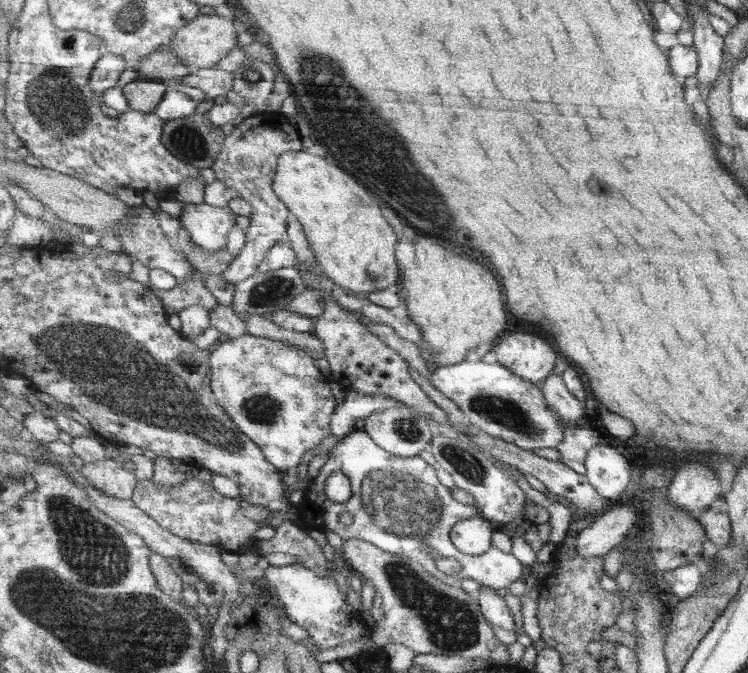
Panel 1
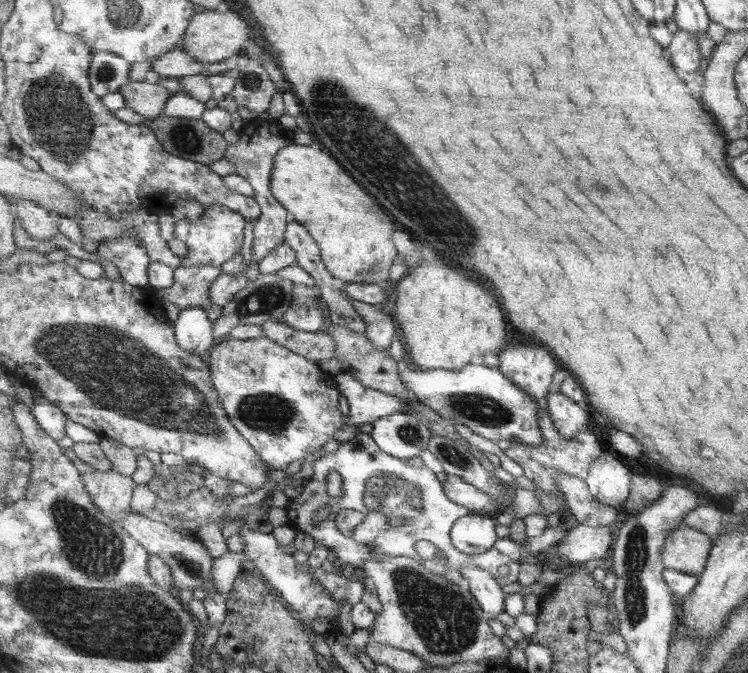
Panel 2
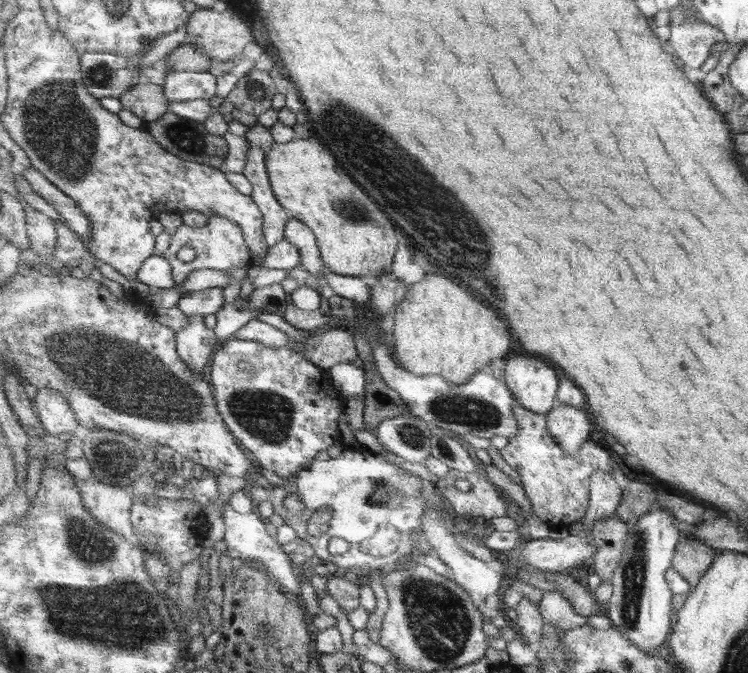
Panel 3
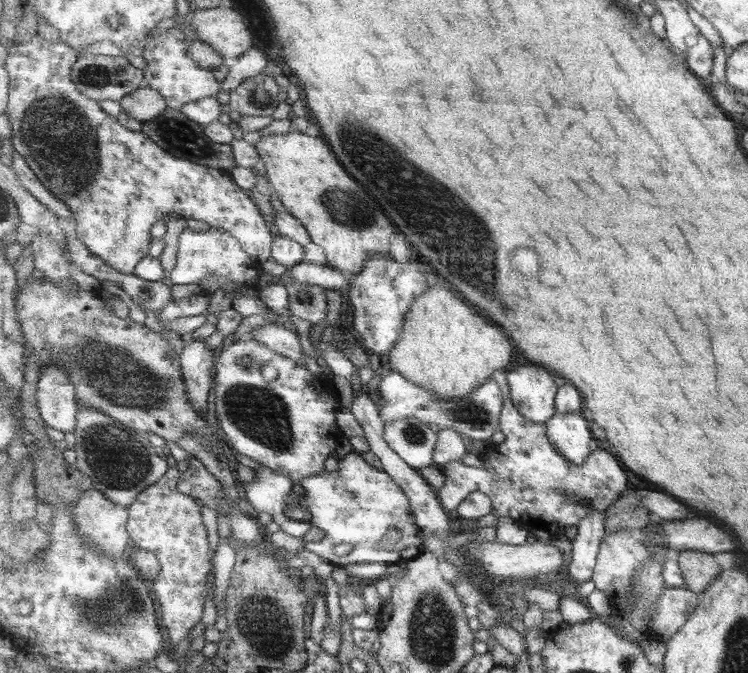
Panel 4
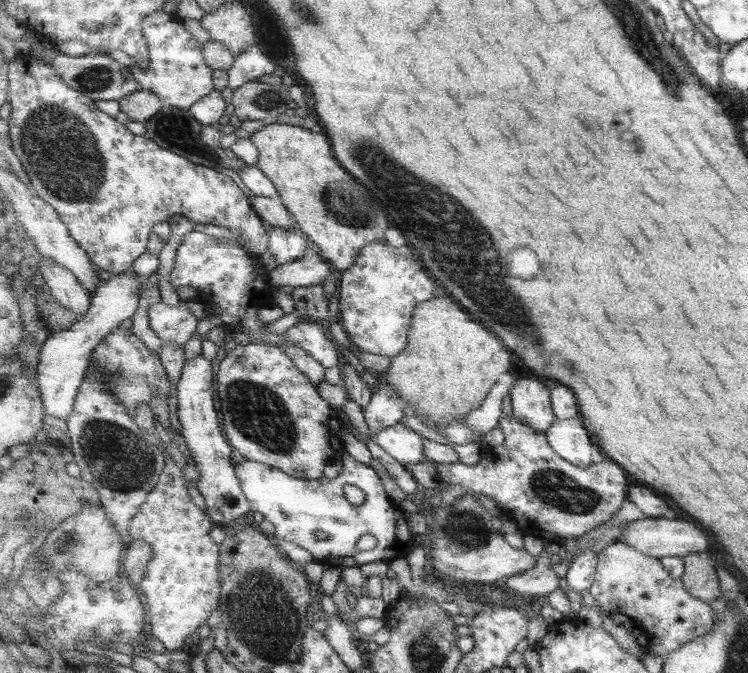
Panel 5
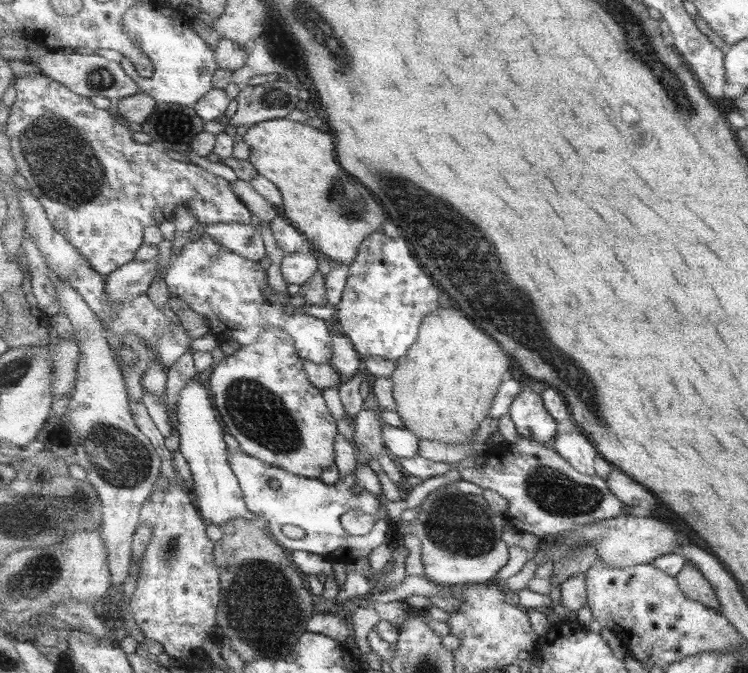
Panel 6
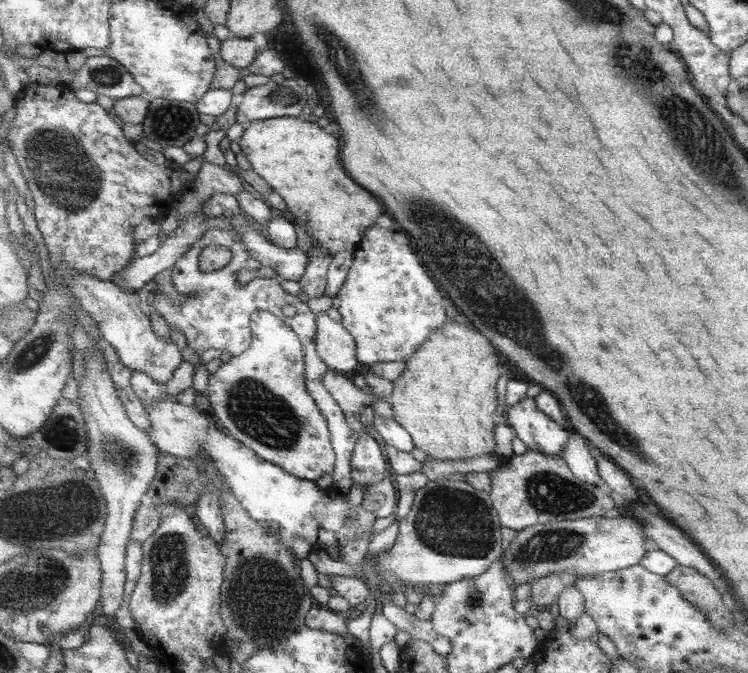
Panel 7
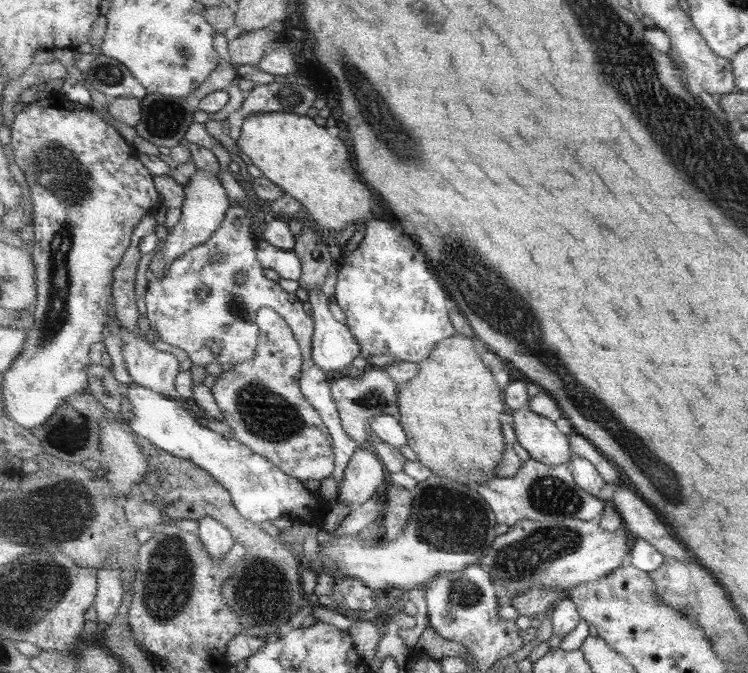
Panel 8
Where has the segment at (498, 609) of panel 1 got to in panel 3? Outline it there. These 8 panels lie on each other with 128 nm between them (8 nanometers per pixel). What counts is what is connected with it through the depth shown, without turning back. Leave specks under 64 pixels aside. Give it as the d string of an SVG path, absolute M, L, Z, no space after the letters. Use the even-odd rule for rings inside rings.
M427 510L426 518L424 519L423 532L427 535L428 542L431 543L433 551L437 553L437 557L439 557L443 563L449 568L457 565L455 570L453 570L453 572L457 572L454 581L464 587L476 600L486 601L487 599L490 599L491 596L495 596L504 585L507 585L508 580L505 580L501 575L501 572L497 572L487 563L482 562L480 559L476 559L470 553L461 549L461 537L453 536L453 532L446 528L439 511ZM460 560L462 560L462 562L460 562L461 564L458 564Z

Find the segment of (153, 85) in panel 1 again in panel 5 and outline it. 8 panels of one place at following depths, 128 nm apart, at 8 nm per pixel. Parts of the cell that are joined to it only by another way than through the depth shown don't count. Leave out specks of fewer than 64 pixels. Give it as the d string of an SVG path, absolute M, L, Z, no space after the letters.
M143 89L125 96L120 100L120 105L124 119L139 120L139 122L153 118L165 106L163 100L157 94Z

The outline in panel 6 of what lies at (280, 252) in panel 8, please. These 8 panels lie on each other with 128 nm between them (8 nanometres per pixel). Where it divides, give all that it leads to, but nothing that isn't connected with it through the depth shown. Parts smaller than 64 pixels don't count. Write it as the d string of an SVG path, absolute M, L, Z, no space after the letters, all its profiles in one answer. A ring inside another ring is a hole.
M215 223L205 225L204 233L215 236L215 240L222 243L223 246L249 260L260 262L266 256L265 242L263 242L263 236L261 236L257 224ZM310 252L286 253L281 262L281 273L287 283L302 286L319 270L317 256Z

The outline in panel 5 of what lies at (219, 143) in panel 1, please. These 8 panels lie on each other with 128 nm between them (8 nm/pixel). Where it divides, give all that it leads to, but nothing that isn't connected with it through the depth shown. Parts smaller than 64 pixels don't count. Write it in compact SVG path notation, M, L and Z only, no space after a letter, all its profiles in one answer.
M164 106L163 112L158 112L153 120L147 122L147 136L151 140L155 140L161 148L171 150L180 156L185 156L191 162L209 166L211 168L225 167L233 171L239 172L245 167L249 167L241 158L238 158L230 149L221 148L221 146L208 146L201 139L201 133L204 124L199 122L197 118L191 114L191 110L187 108L177 108L175 106Z

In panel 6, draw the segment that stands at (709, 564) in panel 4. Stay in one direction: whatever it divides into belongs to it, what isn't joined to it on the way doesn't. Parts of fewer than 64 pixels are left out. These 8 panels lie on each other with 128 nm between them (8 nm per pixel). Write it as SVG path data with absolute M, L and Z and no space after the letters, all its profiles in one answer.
M688 563L676 577L682 591L691 600L699 601L701 604L723 613L723 606L718 593L713 588L711 581L695 564Z

